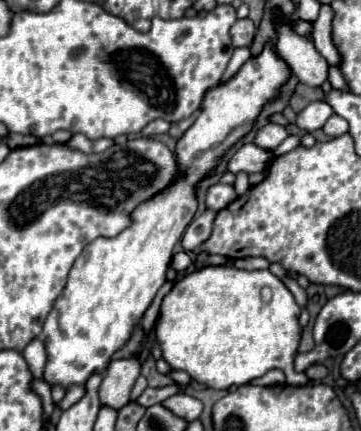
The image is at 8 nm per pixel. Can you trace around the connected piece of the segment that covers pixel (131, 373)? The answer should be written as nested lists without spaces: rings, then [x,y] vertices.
[[[136,358],[112,360],[104,372],[100,386],[100,404],[120,410],[130,402],[130,390],[140,374],[140,362]]]

